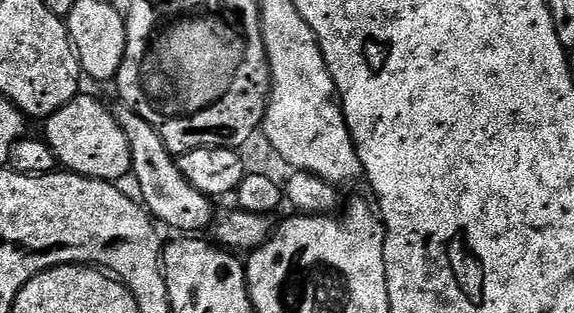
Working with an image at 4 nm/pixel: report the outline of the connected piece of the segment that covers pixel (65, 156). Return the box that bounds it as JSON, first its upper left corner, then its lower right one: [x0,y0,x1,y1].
[44,98,133,183]

